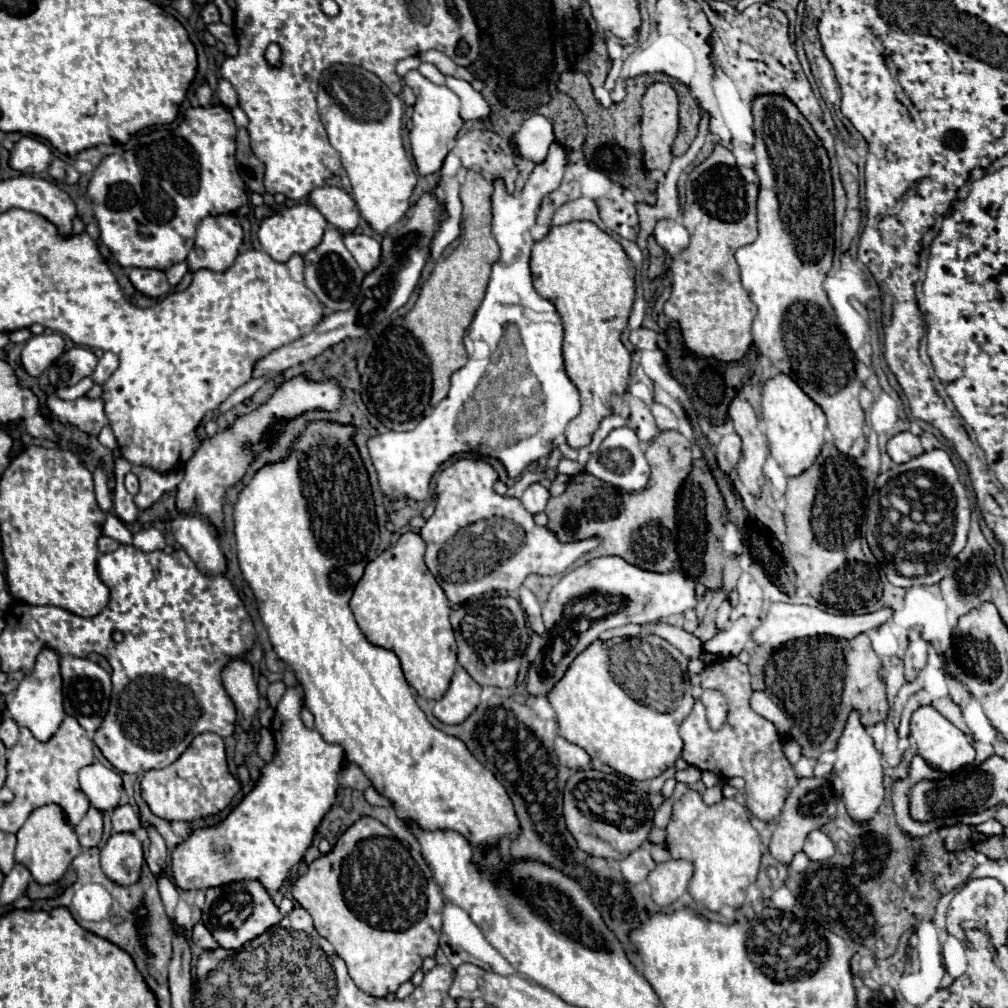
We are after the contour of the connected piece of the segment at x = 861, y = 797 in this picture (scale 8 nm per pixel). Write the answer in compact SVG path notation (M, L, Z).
M851 710L847 718L845 730L839 736L837 746L835 746L835 756L837 760L835 760L835 776L832 780L834 792L845 800L845 806L851 818L865 822L881 806L885 798L885 786L883 786L881 752L875 748L875 740L867 732L867 728L861 724L857 710Z

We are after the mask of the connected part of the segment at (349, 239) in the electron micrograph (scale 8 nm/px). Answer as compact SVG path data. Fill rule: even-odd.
M345 234L345 246L363 272L371 272L381 258L381 244L365 234Z

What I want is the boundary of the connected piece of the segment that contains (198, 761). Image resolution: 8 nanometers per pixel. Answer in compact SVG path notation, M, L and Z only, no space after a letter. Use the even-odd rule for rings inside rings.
M203 732L193 738L189 748L169 766L161 770L145 772L141 780L141 794L151 812L165 820L197 820L223 810L237 794L239 784L231 776L225 756L223 738L211 732Z

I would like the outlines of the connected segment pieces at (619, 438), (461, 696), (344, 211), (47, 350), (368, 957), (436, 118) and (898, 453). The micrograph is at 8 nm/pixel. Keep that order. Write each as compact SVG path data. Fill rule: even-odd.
M627 426L609 432L609 436L601 442L599 450L595 454L591 454L589 462L585 464L585 472L589 472L591 476L595 476L603 482L613 484L621 490L627 490L627 492L637 492L637 490L645 488L645 484L649 482L649 476L651 476L651 468L643 456L643 450L639 448L639 438Z
M459 666L443 698L435 702L433 716L439 718L443 724L461 724L461 720L465 720L465 716L469 716L469 712L477 708L479 694L481 686L469 676L465 668Z
M321 186L309 194L309 200L335 228L343 232L351 232L357 228L359 224L357 204L347 190L337 186Z
M57 332L31 336L21 352L21 364L31 376L41 376L57 356L65 350L65 340Z
M363 816L359 818L355 824L351 824L337 840L337 844L333 846L333 850L329 854L323 854L321 858L317 858L315 862L309 864L309 870L307 874L303 874L297 882L293 882L291 886L291 892L293 892L293 898L311 914L313 922L315 922L315 930L327 938L335 952L345 960L347 964L347 970L349 970L349 976L353 978L353 982L357 984L359 990L363 990L365 994L371 994L371 996L387 996L387 994L393 994L397 992L397 988L403 984L403 982L409 982L413 978L413 974L421 968L423 960L429 958L429 956L435 956L435 950L439 946L439 936L441 936L441 914L443 914L443 894L441 894L441 888L437 886L435 878L433 878L433 872L431 868L425 864L425 860L421 860L421 854L413 852L409 848L407 842L399 840L393 836L393 832L377 818L369 818L369 816Z
M419 70L407 72L403 76L403 80L407 86L413 88L415 96L417 96L417 102L413 106L413 116L411 116L413 128L409 132L409 140L411 140L411 152L413 152L417 170L419 170L419 174L427 176L441 168L441 164L449 152L449 146L457 136L457 130L461 130L461 126L463 126L463 120L459 116L459 100L457 100L457 94L451 92L447 86L433 84Z
M911 432L895 434L887 444L887 454L897 464L903 464L905 460L911 460L913 456L919 456L921 452L925 452L923 446L921 446L921 438L911 434Z

